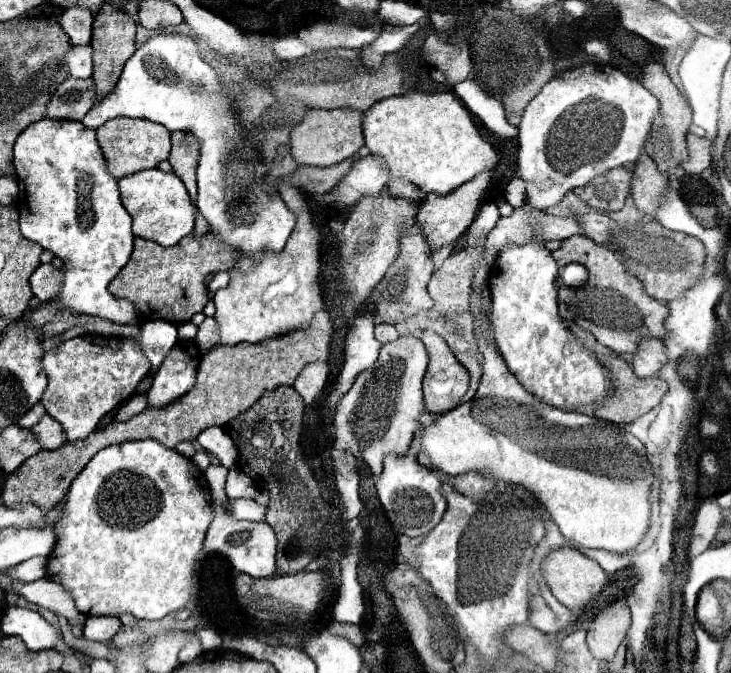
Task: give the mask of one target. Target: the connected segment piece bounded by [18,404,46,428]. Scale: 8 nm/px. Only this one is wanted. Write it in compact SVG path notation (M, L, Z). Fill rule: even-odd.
M36 404L34 408L30 408L30 410L18 420L18 426L20 426L20 428L32 428L44 414L46 414L46 412L44 412L44 406L42 406L42 404Z

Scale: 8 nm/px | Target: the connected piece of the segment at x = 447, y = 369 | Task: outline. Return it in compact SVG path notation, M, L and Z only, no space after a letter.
M424 330L420 332L420 340L424 340L424 346L428 348L430 354L430 364L428 364L428 372L424 376L424 406L428 412L440 416L452 408L456 408L462 400L462 396L468 390L468 382L470 382L470 374L468 370L456 360L454 352L448 348L446 340L442 336L438 336L432 330Z

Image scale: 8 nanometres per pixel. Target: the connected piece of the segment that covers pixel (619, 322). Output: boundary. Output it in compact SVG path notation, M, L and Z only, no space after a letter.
M572 236L564 240L560 250L556 250L552 256L556 258L560 268L570 262L578 262L590 272L586 286L580 288L570 288L560 282L562 294L558 294L558 306L564 320L592 332L600 344L608 346L620 356L636 354L638 344L644 338L666 338L664 322L668 318L668 306L646 294L642 282L626 270L616 252L608 250L602 244L596 244L588 236Z

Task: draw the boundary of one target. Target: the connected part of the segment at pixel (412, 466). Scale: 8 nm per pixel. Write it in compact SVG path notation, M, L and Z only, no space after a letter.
M412 454L406 456L386 456L384 458L384 472L376 482L378 498L400 534L406 536L426 536L442 518L446 510L446 500L440 488L438 478L432 470L418 464Z

